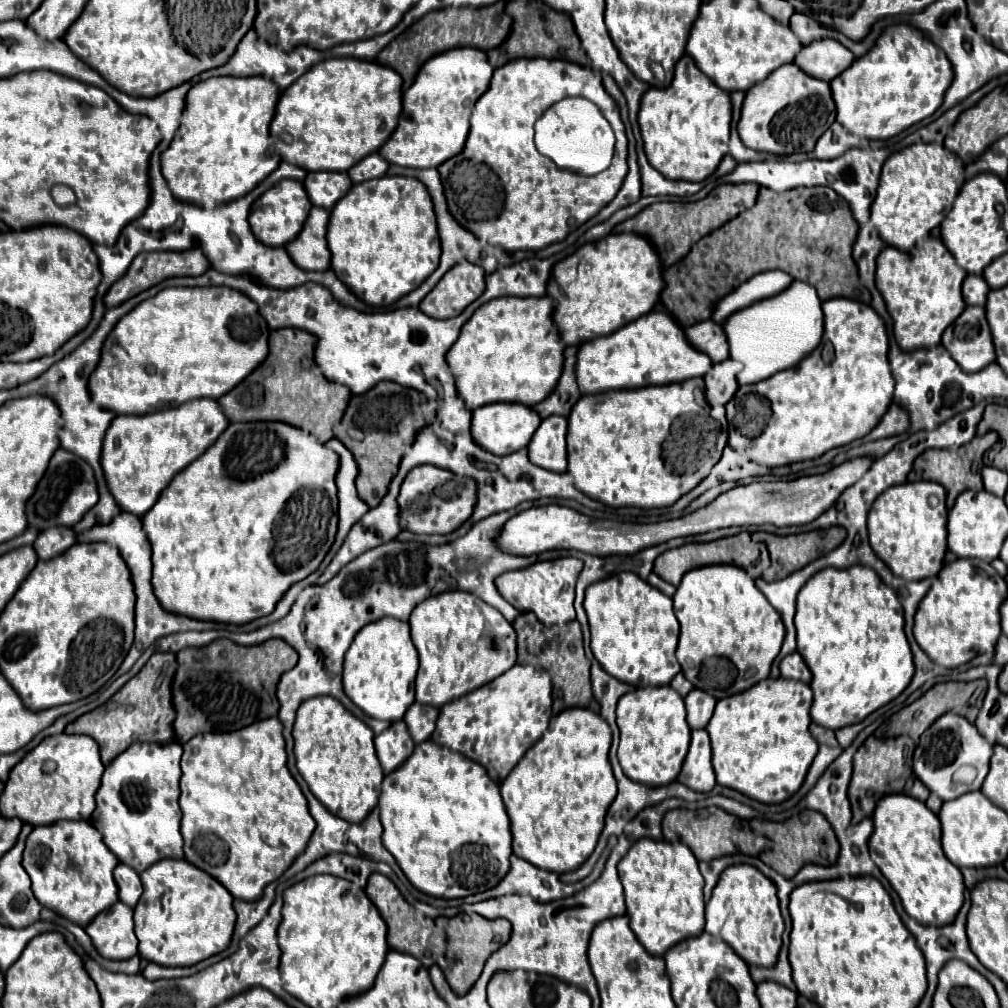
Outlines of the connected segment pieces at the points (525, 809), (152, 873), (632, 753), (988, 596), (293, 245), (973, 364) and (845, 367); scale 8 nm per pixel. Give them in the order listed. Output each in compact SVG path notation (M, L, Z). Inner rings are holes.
M571 707L555 715L547 733L525 751L525 757L511 769L501 781L501 797L511 819L513 853L539 865L539 869L551 869L553 873L565 873L577 869L595 849L599 833L605 825L605 815L615 799L617 781L609 763L611 729L607 721L591 709Z
M161 859L141 873L141 881L145 891L135 907L135 935L143 959L165 967L187 967L227 949L237 915L233 909L233 895L215 877L185 859Z
M639 687L625 693L617 703L617 725L621 731L619 763L631 781L659 787L677 779L689 749L691 729L685 719L683 697L671 687Z
M955 559L939 571L919 603L913 635L933 663L955 669L995 647L1001 633L999 605L1003 599L1007 599L1007 585L989 563L979 559Z
M313 207L303 231L285 245L295 265L305 271L327 271L331 267L331 251L327 247L329 215L329 209Z
M969 305L955 323L947 327L941 343L967 373L975 373L995 361L993 335L985 317L985 307L981 305Z
M831 299L823 303L825 333L815 351L807 355L799 365L779 371L769 379L737 389L735 397L727 403L729 421L729 445L743 449L747 457L767 467L789 465L795 461L815 459L833 447L847 445L859 437L865 437L883 417L893 401L893 373L889 365L889 335L885 321L867 303L853 299Z

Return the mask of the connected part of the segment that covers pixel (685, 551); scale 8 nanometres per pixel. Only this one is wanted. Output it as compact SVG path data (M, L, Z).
M739 533L739 535L731 535L731 537L723 537L723 539L715 539L715 541L709 541L709 543L687 543L683 547L677 547L677 549L671 549L667 553L661 553L657 559L655 559L655 567L653 571L665 579L667 583L671 585L679 585L681 577L691 571L691 569L697 569L697 567L705 567L705 565L717 565L717 563L729 563L729 565L737 565L745 571L749 571L749 575L753 579L759 579L761 573L769 567L769 553L767 553L767 547L763 543L755 543L751 541L749 533Z

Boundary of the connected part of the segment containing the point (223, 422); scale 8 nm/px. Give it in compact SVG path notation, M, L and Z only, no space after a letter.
M193 399L147 417L115 417L103 441L103 471L109 491L127 513L145 515L169 481L203 455L229 427L229 419L217 399Z

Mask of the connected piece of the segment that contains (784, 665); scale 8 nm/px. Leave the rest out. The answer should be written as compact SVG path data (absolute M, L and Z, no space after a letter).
M797 651L783 657L779 667L781 667L781 677L785 677L785 679L797 679L797 681L803 681L803 683L811 681L811 671Z

